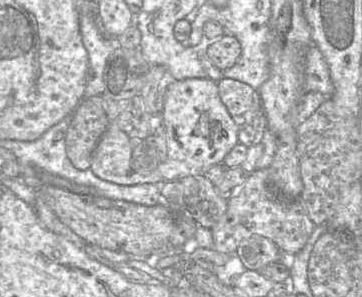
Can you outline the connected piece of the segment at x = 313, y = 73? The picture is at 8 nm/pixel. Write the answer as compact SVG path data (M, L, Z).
M312 46L307 53L304 95L312 91L322 93L325 96L331 96L334 92L329 67L316 46Z

